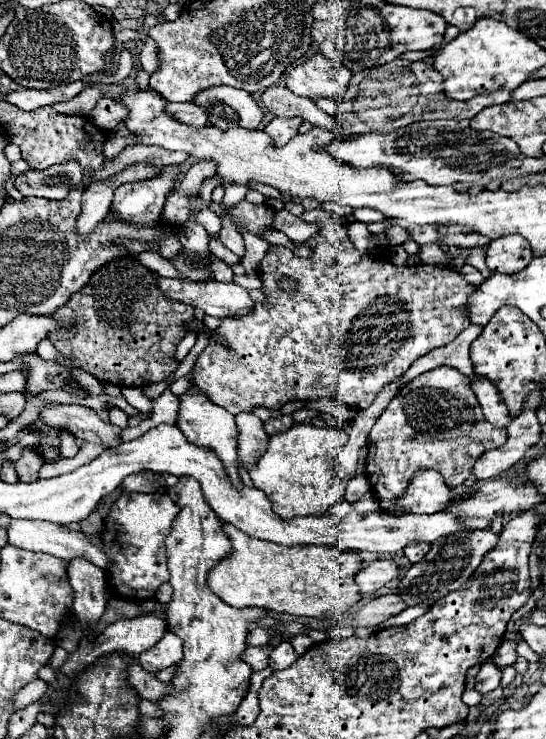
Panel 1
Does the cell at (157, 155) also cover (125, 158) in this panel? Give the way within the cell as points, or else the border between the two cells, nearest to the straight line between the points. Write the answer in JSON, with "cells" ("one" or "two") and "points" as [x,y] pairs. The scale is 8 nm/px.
{"cells":"one","points":[[141,153]]}

